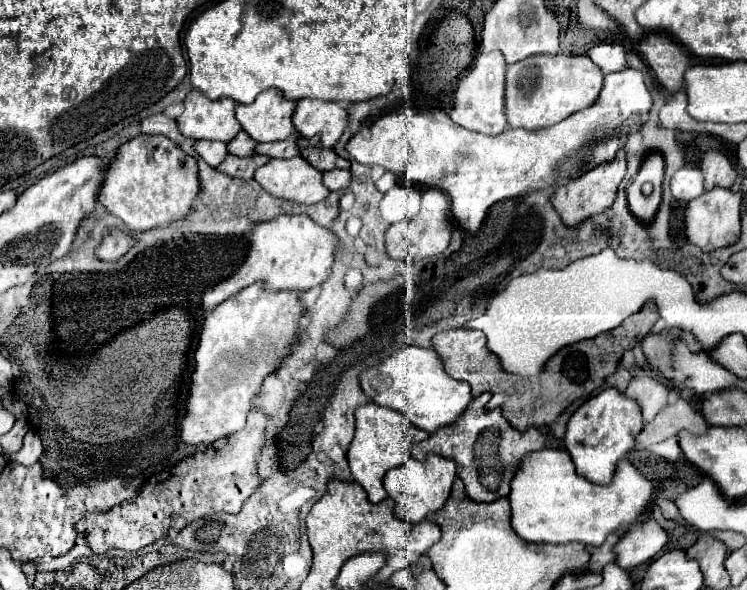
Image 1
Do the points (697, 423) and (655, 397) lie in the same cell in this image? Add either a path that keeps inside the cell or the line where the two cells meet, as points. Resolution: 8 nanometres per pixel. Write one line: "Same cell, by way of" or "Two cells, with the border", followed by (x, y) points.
Two cells, with the border (645, 422), (653, 421), (661, 412), (663, 412), (663, 410), (667, 407), (667, 404), (669, 404), (671, 400)

